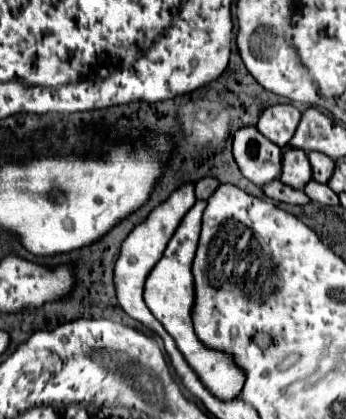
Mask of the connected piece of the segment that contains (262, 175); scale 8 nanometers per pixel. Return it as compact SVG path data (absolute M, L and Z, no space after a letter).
M244 126L234 134L232 152L240 172L256 186L280 176L282 150L254 126Z

